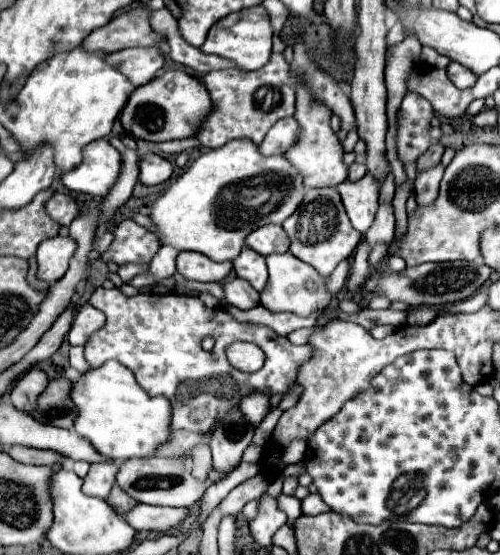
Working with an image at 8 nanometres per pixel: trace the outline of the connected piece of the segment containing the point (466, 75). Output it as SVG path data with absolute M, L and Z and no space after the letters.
M451 62L447 66L447 74L451 78L451 82L457 86L457 88L471 88L475 82L477 82L477 76L469 70L469 68L463 68L461 64L457 62Z

